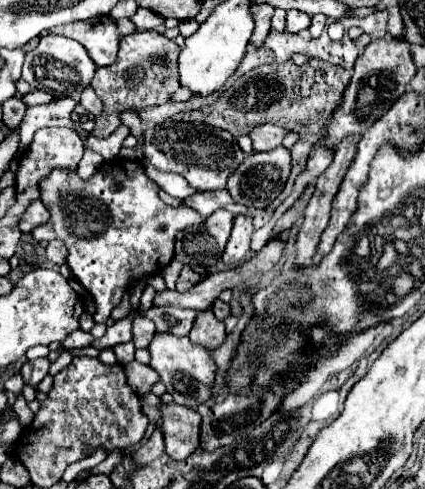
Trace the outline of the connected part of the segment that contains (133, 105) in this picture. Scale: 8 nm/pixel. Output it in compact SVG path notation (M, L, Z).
M137 31L121 39L119 55L113 65L95 71L91 87L103 101L103 113L95 117L95 137L109 137L121 125L123 111L145 111L149 107L167 103L173 91L177 91L177 55L175 41L163 37L157 31Z

